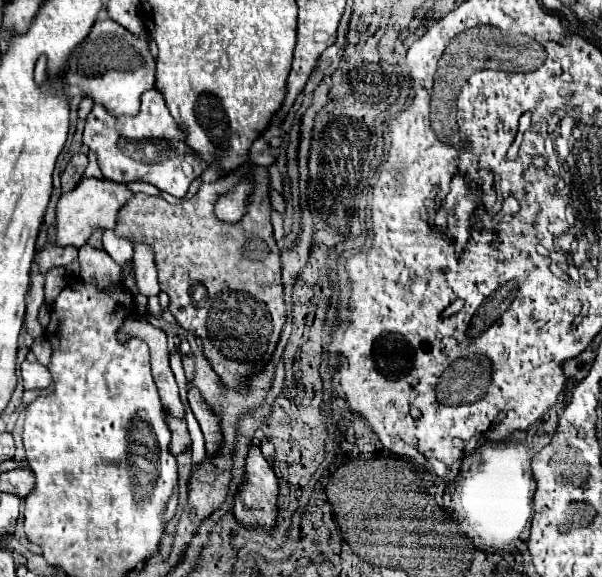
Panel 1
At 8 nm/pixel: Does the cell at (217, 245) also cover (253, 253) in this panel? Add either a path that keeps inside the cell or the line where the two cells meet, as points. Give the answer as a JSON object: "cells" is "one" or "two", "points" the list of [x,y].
{"cells":"one","points":[[235,249]]}

